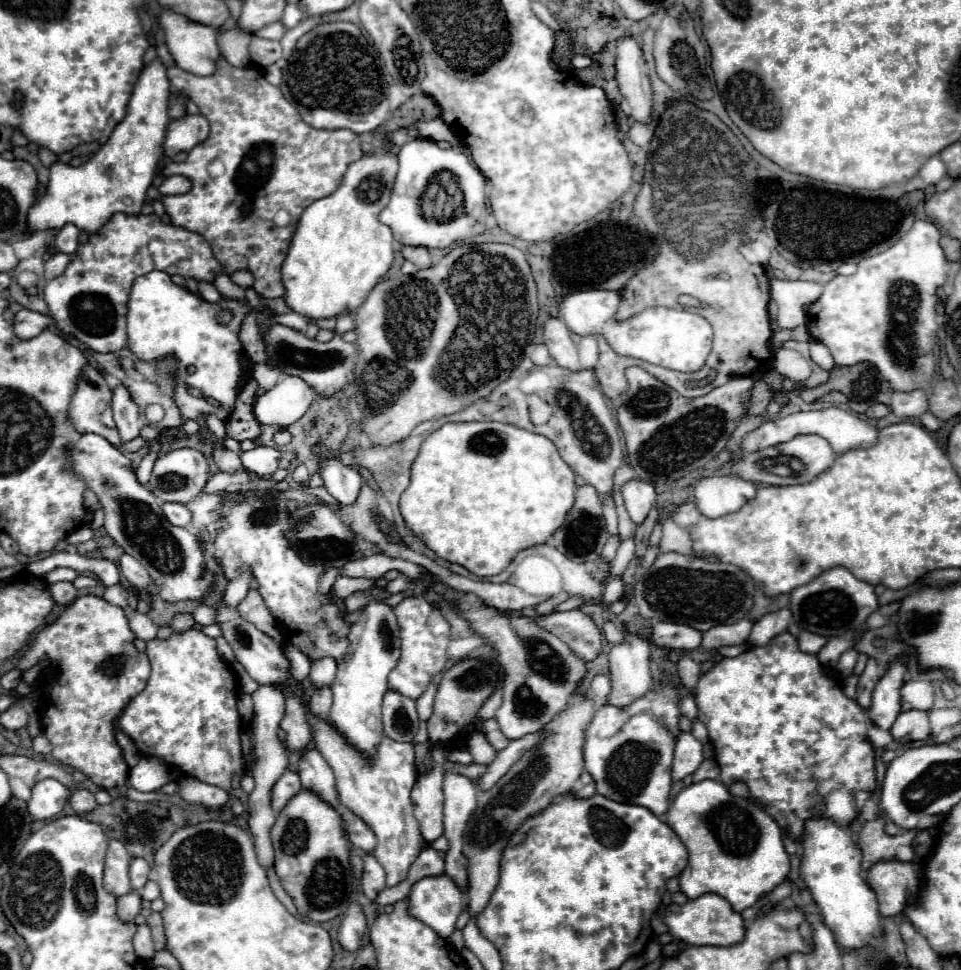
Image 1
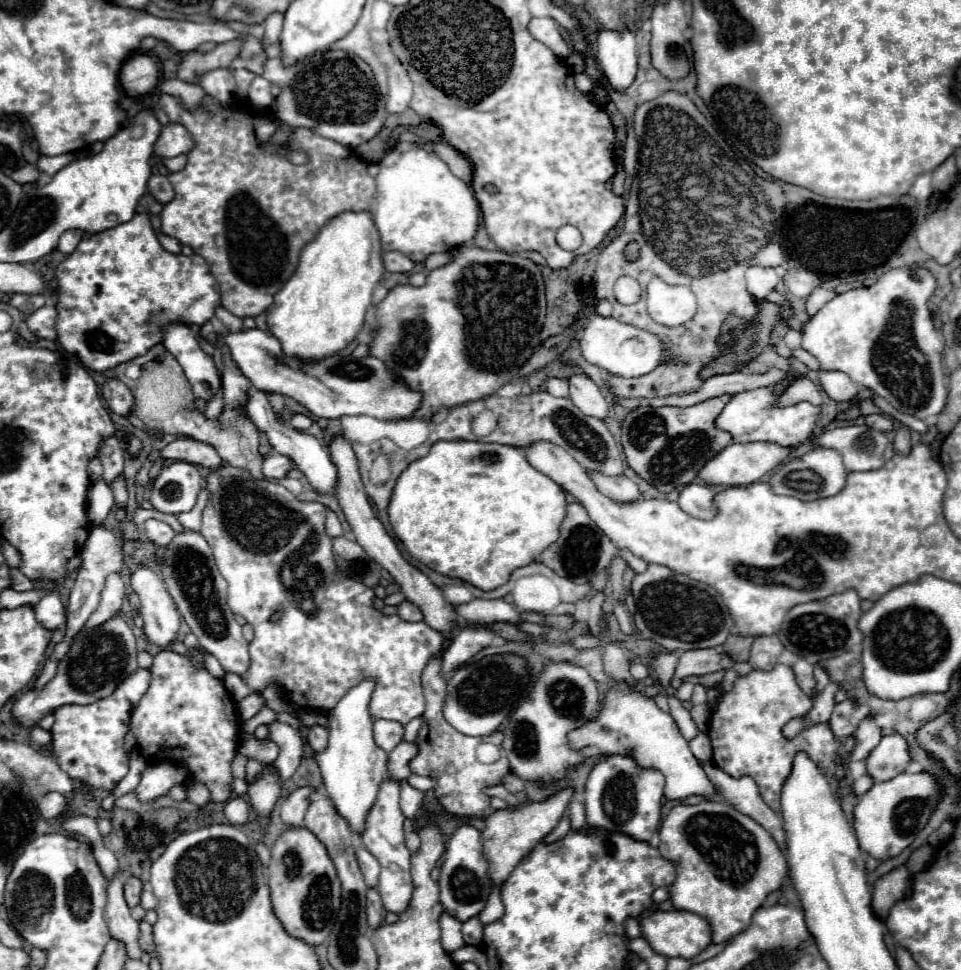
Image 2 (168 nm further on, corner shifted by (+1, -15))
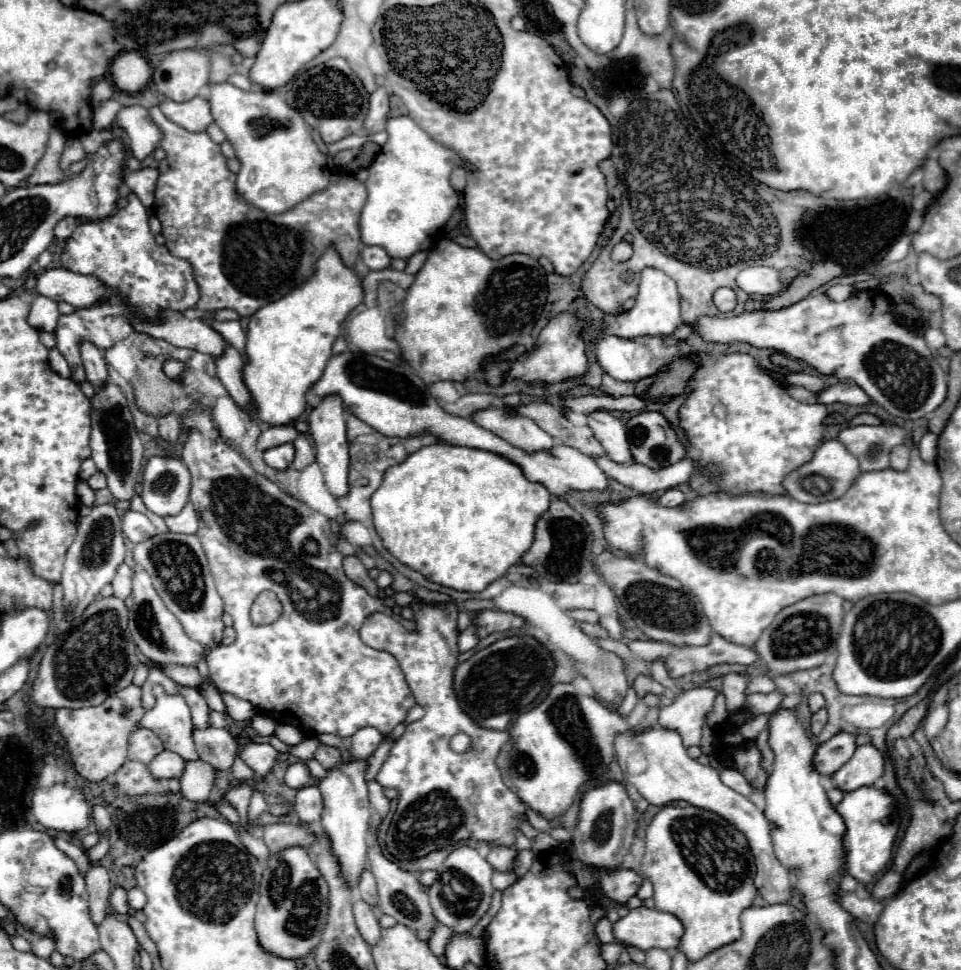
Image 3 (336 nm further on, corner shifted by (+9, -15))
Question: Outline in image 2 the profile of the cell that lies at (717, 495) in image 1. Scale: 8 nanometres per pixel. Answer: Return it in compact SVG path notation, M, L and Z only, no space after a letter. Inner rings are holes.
M690 483L680 491L678 505L682 507L682 511L686 511L692 517L710 519L710 517L714 517L712 499L714 499L714 491L708 485Z

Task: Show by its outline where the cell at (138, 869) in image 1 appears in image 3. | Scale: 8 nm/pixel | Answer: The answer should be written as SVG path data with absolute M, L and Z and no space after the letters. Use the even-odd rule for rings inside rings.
M114 887L112 895L110 895L110 907L114 907L114 911L118 911L120 915L124 915L124 913L130 911L126 895L128 895L128 893L126 893L126 889L122 889L122 887Z

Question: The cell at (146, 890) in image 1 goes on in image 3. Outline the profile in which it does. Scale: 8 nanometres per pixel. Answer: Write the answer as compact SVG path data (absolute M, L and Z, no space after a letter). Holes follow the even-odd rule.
M138 887L130 889L130 891L128 891L128 905L130 905L134 911L144 909L144 905L146 905L146 895L144 895Z

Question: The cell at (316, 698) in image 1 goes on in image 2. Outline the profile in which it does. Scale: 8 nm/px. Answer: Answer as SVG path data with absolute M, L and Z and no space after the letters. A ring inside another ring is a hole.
M320 725L312 727L312 729L308 731L308 743L310 743L310 747L312 747L316 753L324 751L324 749L326 749L326 743L328 743L328 731L326 731L324 727L320 727Z

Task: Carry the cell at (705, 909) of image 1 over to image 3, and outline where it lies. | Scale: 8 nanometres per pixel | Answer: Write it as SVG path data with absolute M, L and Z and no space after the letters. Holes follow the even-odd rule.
M638 907L632 909L626 917L614 923L614 935L618 941L634 945L642 951L648 949L678 949L680 939L684 935L682 921L664 911Z

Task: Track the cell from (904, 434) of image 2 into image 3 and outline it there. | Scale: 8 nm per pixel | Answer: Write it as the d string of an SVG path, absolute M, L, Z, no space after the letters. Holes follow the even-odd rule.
M896 445L890 451L890 467L896 471L904 471L908 467L908 459L910 459L910 447L908 445Z

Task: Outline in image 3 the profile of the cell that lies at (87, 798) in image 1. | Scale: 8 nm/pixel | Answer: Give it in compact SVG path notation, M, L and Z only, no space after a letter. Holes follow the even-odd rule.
M94 863L86 873L86 887L88 887L88 893L90 893L90 913L92 913L94 923L98 925L106 915L104 911L106 911L110 891L112 891L110 873L102 865Z

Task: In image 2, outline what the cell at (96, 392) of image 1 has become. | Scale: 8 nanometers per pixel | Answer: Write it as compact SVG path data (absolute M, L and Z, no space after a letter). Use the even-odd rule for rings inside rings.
M108 437L102 441L98 449L98 459L104 465L104 475L102 479L110 485L124 469L124 449L116 437Z

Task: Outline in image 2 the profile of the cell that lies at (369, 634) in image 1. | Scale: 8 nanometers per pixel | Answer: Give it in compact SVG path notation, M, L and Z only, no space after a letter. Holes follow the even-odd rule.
M362 681L354 689L350 689L344 699L330 711L330 741L328 749L324 753L316 753L314 759L320 765L324 789L328 793L328 799L334 803L336 811L348 821L350 829L356 835L362 835L366 815L370 813L370 807L374 805L374 799L378 795L380 783L386 775L388 765L388 753L382 751L374 739L372 739L372 717L368 713L368 703L372 695L374 683Z

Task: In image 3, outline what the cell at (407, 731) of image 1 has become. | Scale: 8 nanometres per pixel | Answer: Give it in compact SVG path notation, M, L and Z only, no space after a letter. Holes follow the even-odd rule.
M362 727L350 737L350 753L358 755L358 759L366 759L378 749L382 739L384 735L376 727Z

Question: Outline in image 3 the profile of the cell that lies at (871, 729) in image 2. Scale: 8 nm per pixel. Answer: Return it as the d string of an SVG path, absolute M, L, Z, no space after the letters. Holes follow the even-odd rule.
M842 731L818 747L814 765L822 775L830 775L838 771L854 755L856 747L856 735Z

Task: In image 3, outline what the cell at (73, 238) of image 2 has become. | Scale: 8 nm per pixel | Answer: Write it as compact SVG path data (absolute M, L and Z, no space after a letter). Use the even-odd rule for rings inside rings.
M70 217L62 219L62 221L54 227L54 235L56 235L56 239L58 239L58 241L66 241L66 239L72 235L72 231L76 229L76 225L78 225L76 219L70 219Z

